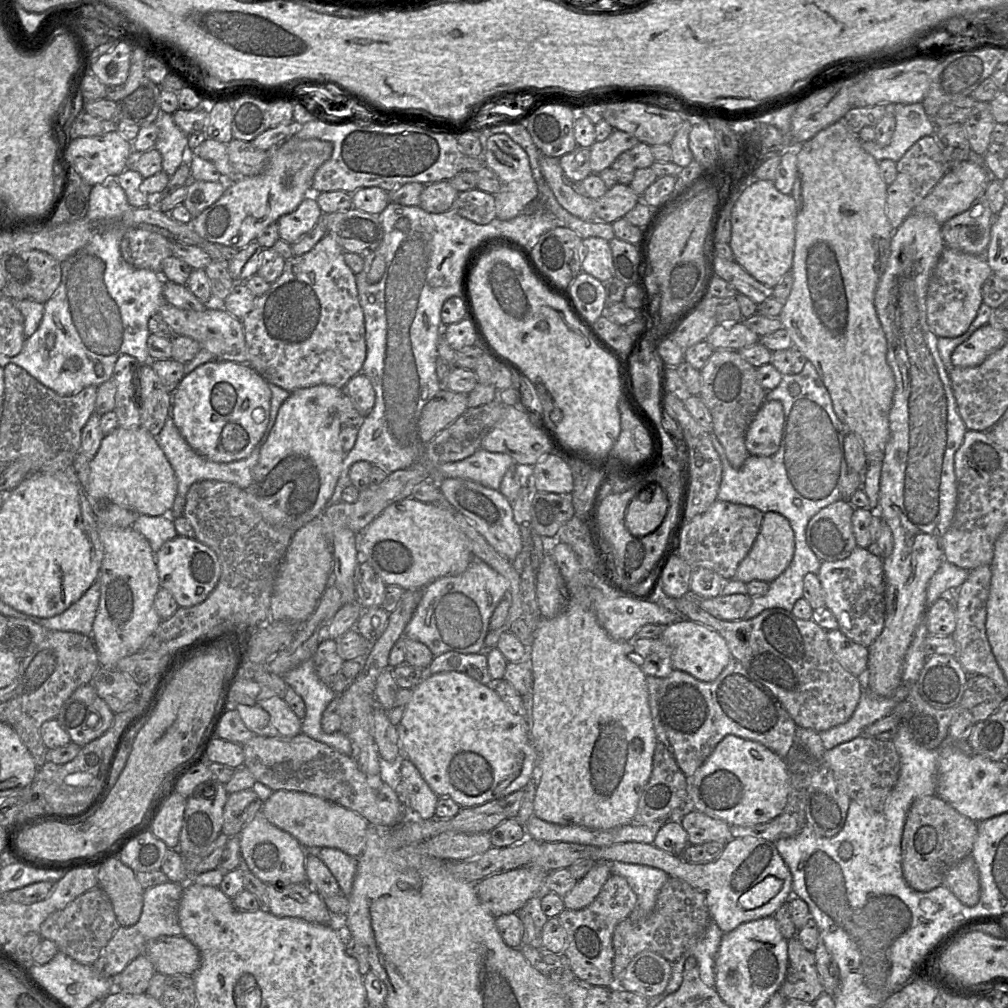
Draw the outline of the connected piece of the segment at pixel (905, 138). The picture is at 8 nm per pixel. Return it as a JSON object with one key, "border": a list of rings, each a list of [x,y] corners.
{"border":[[[896,104],[896,127],[891,142],[880,146],[875,141],[862,142],[862,147],[877,161],[890,159],[899,161],[906,151],[924,136],[934,135],[937,126],[930,118],[923,104]]]}

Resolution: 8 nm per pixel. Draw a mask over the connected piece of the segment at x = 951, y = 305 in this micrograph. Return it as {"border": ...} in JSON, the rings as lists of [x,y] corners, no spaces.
{"border":[[[945,247],[930,278],[926,297],[927,320],[938,337],[957,337],[968,330],[983,302],[982,286],[991,274],[984,255]]]}

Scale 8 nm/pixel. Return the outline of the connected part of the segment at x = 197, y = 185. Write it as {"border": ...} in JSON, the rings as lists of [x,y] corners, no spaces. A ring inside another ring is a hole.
{"border":[[[194,180],[188,187],[184,205],[192,215],[197,217],[206,208],[214,204],[225,192],[227,182],[207,182]]]}

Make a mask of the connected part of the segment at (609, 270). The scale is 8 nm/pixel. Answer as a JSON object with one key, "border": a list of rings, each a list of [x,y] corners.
{"border":[[[600,237],[582,239],[582,271],[602,283],[615,276],[609,241]]]}

